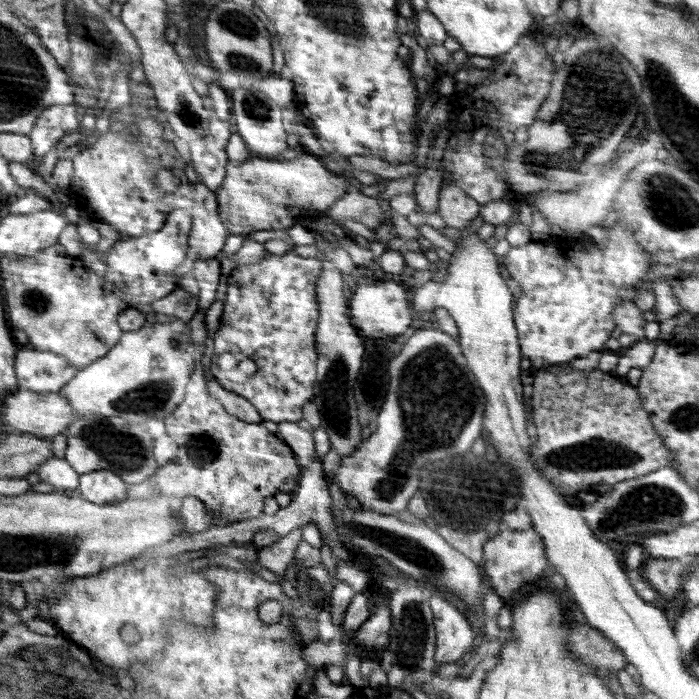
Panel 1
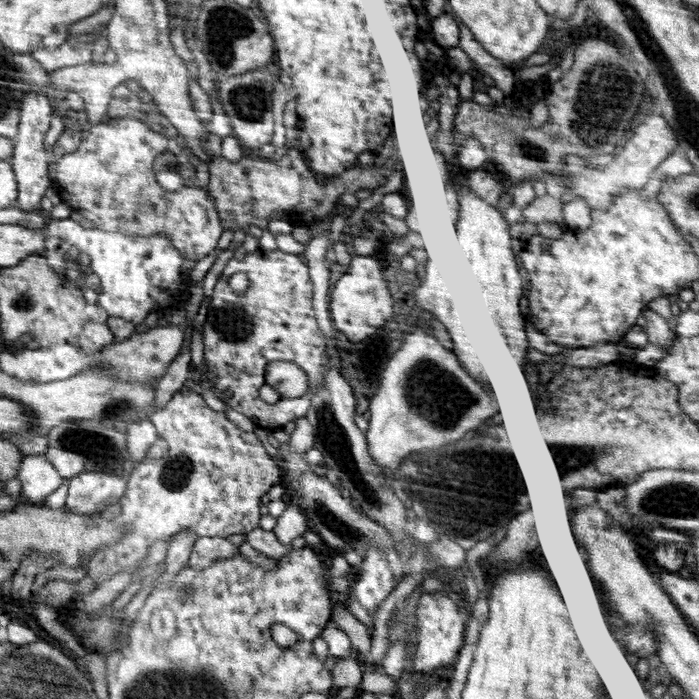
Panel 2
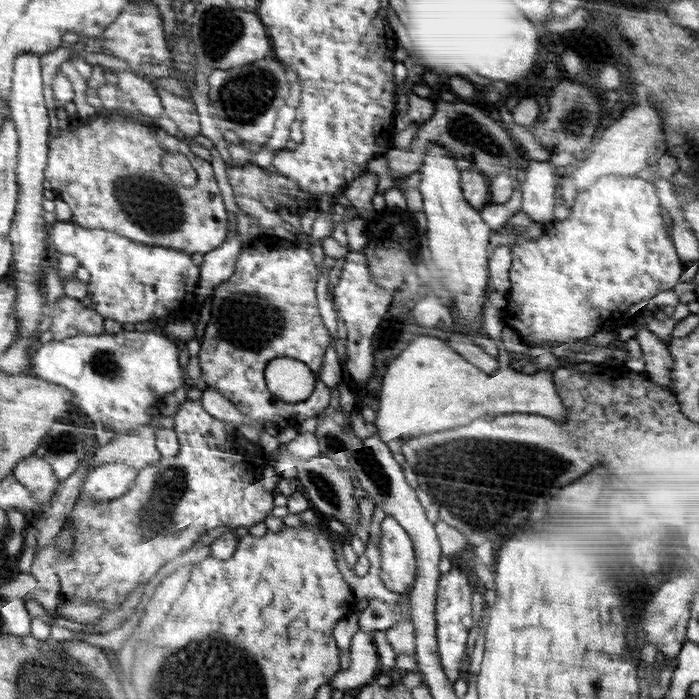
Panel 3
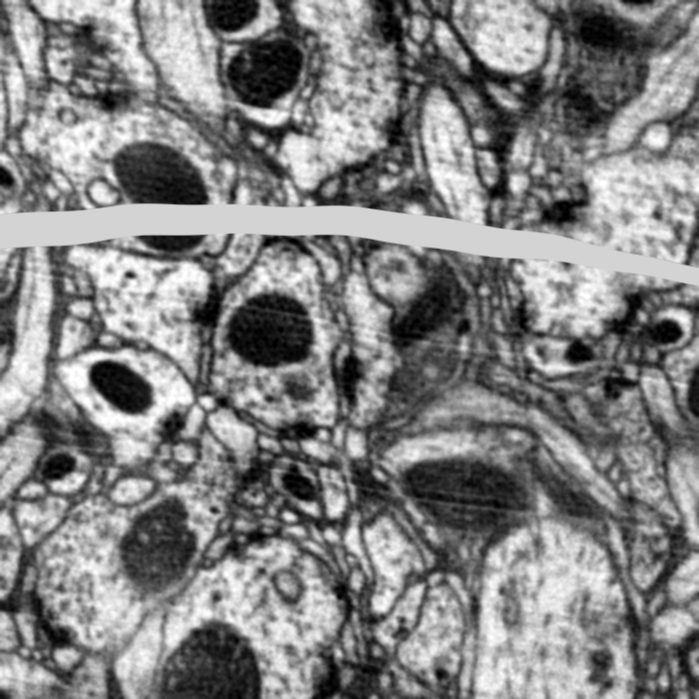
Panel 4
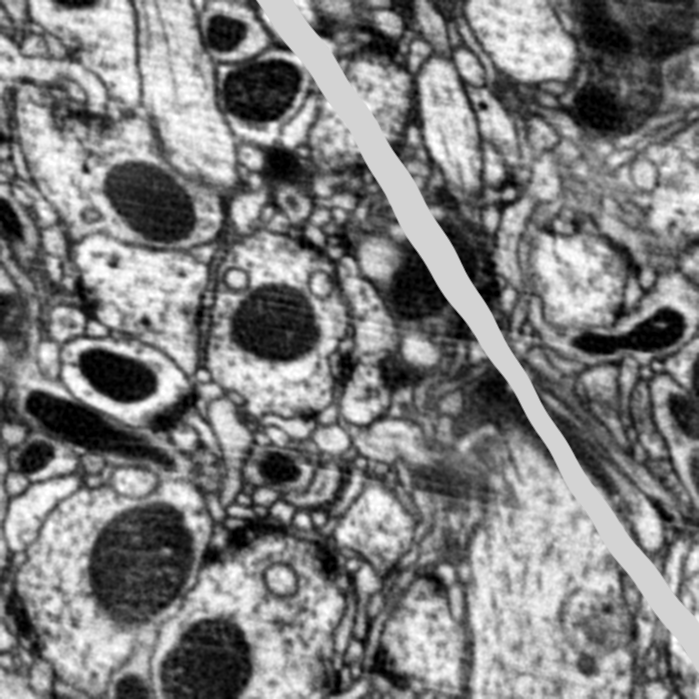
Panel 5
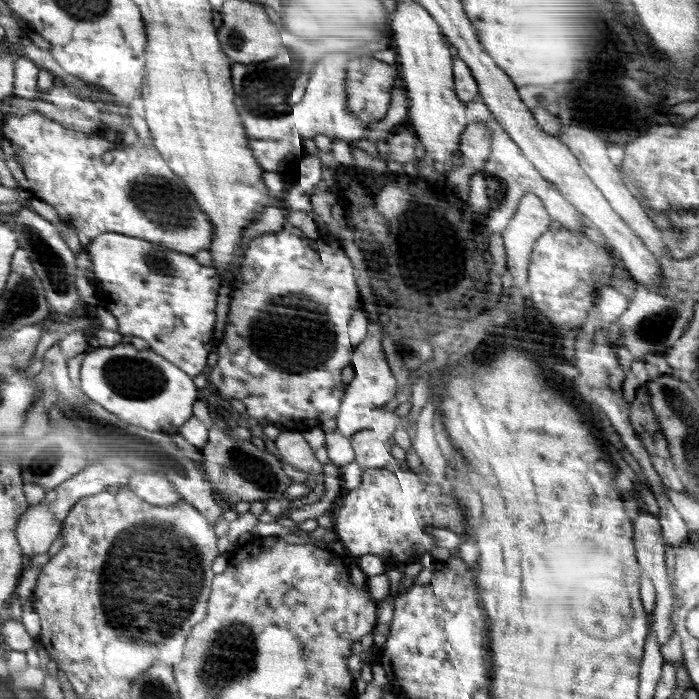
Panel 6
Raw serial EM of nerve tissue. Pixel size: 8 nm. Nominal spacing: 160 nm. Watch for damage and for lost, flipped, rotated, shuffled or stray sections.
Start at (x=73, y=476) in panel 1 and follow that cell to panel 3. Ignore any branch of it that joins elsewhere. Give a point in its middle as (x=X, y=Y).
(x=40, y=478)

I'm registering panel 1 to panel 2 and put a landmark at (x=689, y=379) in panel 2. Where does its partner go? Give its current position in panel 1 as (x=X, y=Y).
(x=669, y=387)

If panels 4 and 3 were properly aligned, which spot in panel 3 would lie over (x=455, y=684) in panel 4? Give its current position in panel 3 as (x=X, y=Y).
(x=465, y=668)

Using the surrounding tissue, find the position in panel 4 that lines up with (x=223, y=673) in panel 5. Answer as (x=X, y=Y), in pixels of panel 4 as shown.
(x=233, y=669)

